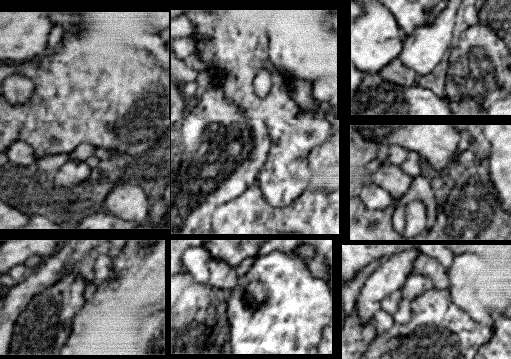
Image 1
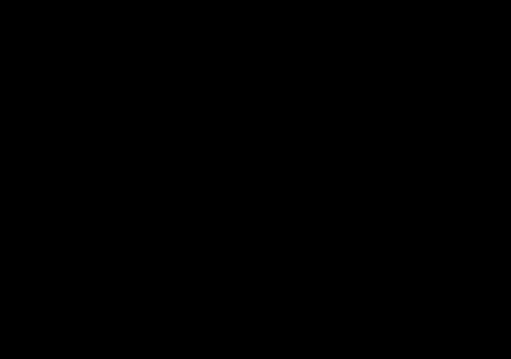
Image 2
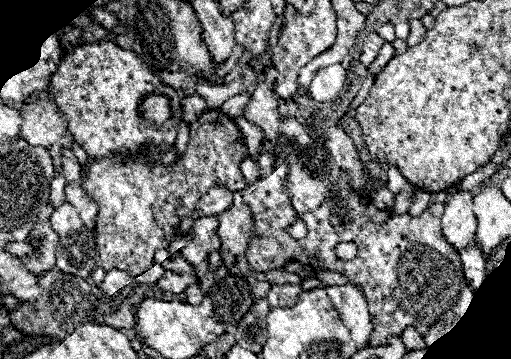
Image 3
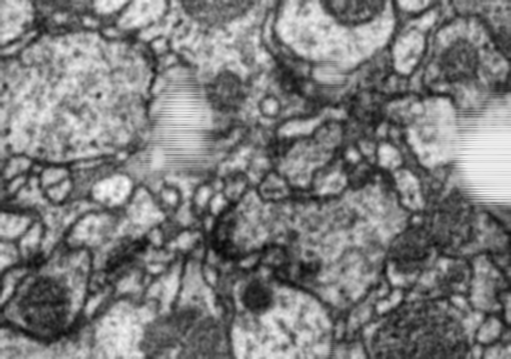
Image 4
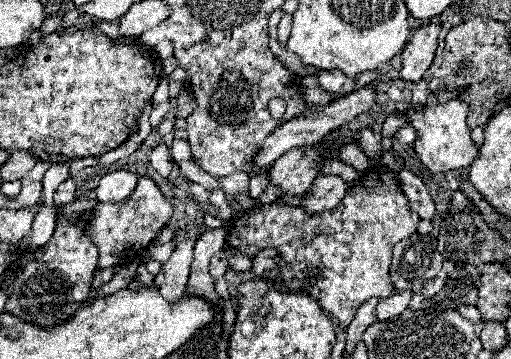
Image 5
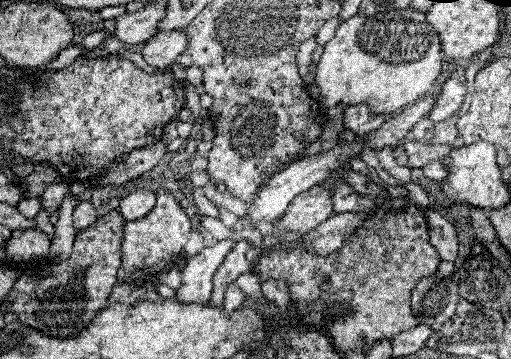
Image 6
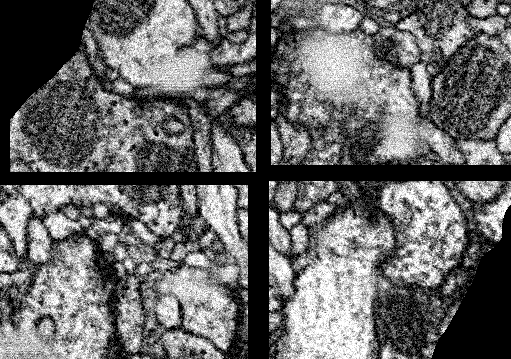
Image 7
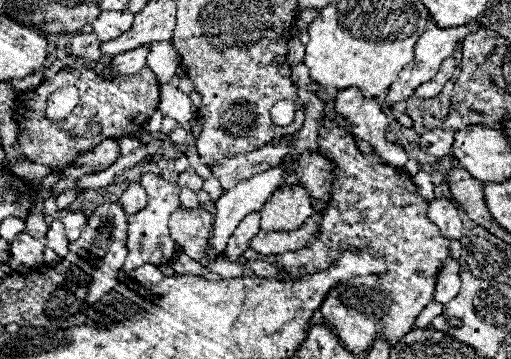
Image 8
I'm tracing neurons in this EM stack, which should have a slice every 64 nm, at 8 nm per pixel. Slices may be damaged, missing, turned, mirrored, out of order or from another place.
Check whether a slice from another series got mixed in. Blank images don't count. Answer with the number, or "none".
none

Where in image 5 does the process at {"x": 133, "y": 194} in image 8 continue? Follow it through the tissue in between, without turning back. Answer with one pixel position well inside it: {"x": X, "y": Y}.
{"x": 116, "y": 187}

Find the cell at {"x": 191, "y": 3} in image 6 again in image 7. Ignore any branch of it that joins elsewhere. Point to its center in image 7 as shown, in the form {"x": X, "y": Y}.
{"x": 15, "y": 212}

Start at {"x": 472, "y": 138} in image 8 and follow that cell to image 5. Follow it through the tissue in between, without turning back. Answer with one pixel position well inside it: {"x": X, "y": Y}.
{"x": 445, "y": 143}

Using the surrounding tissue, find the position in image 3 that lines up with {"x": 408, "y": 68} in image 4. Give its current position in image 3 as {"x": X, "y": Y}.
{"x": 231, "y": 357}

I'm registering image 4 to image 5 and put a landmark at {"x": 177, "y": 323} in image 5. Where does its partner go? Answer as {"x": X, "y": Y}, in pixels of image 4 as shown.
{"x": 174, "y": 321}

